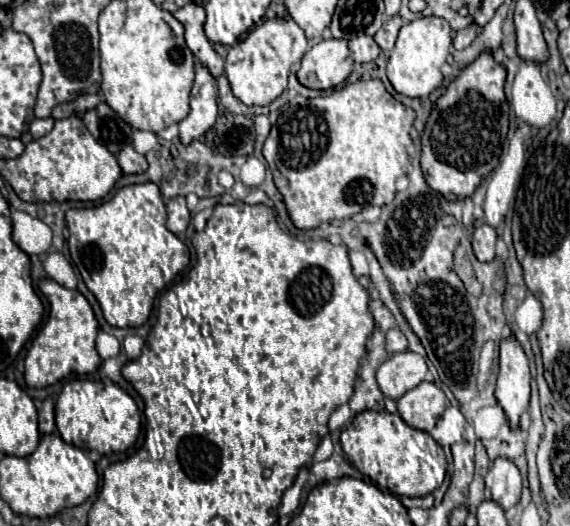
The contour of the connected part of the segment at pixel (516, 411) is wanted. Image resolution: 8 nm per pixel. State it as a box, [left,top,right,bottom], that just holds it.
[496,338,530,426]

